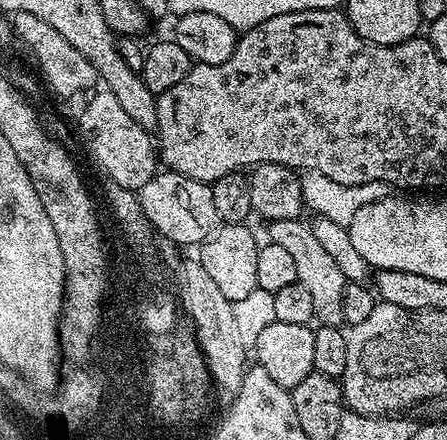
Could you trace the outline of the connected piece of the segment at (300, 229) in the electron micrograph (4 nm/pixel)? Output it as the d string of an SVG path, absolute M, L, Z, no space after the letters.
M293 219L270 223L268 229L269 242L281 245L293 257L297 283L304 285L304 289L308 289L308 294L312 296L315 320L327 327L338 327L342 319L342 294L348 290L348 284L344 273L340 273L340 268L336 266L336 261L332 261L331 255L321 247L320 241L316 241L313 226L302 219Z

